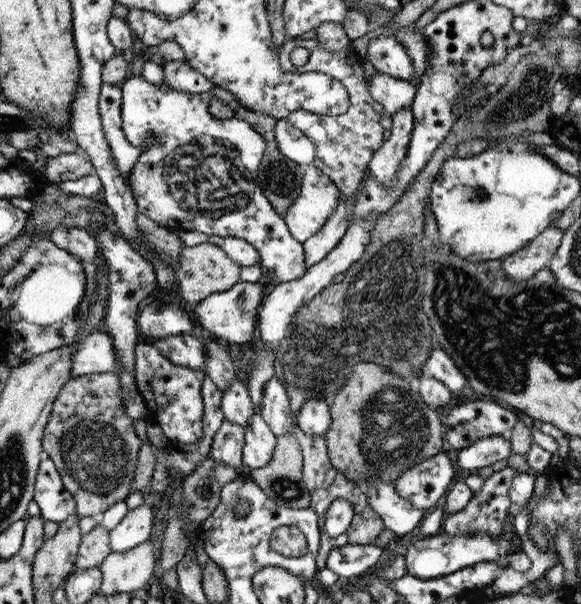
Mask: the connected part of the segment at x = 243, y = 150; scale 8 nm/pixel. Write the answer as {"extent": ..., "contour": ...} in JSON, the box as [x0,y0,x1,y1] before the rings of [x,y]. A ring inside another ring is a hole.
{"extent":[119,75,308,282],"contour":[[[129,75],[119,87],[122,89],[121,130],[129,144],[141,150],[128,176],[138,212],[170,231],[198,230],[223,238],[229,236],[246,240],[259,252],[259,264],[271,270],[279,282],[301,278],[308,269],[305,266],[304,246],[291,236],[284,215],[274,209],[257,181],[266,140],[248,122],[235,117],[222,120],[211,115],[211,92],[191,94],[175,90],[166,82],[151,84],[142,75]]]}

